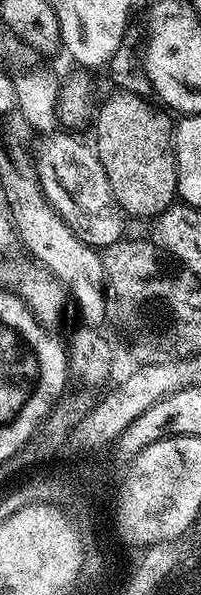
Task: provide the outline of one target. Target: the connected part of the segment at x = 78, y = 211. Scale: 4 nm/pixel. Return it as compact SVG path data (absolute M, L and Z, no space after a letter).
M67 131L46 134L33 155L37 179L54 210L79 240L94 249L108 247L122 238L122 212L112 197L109 179L94 148Z

